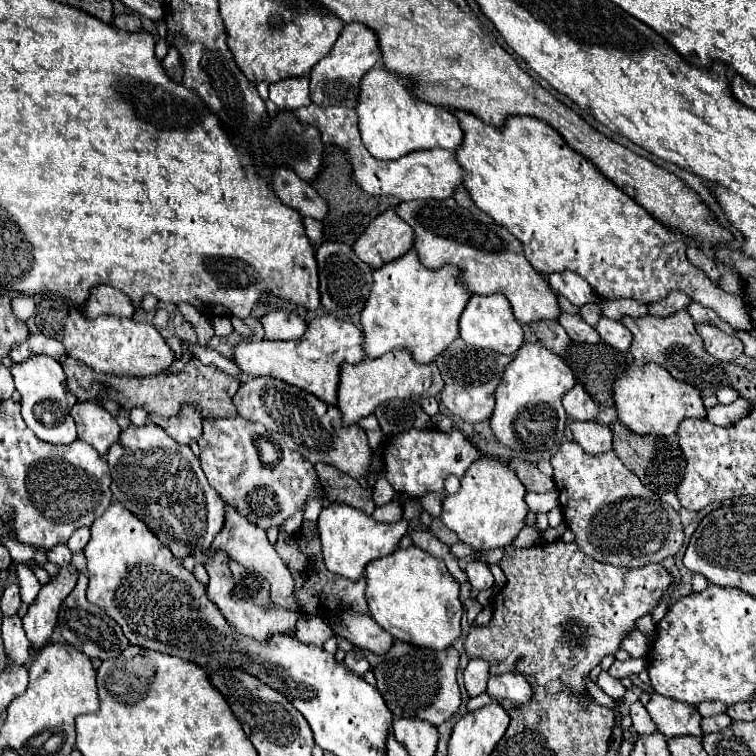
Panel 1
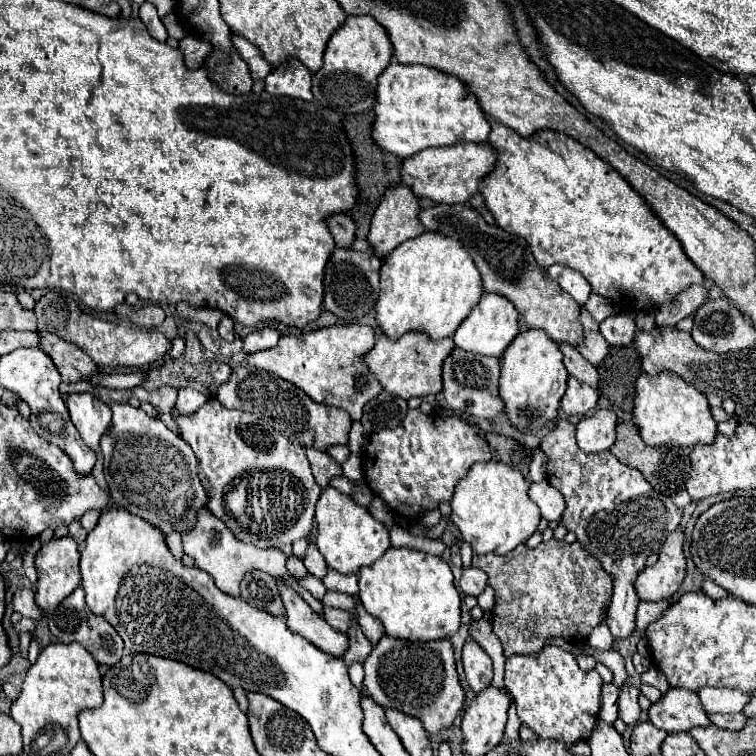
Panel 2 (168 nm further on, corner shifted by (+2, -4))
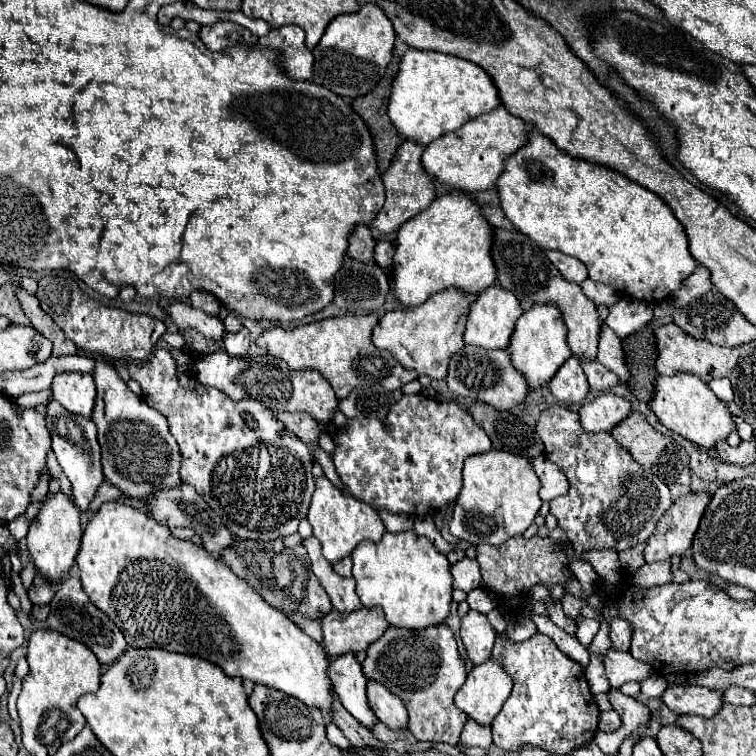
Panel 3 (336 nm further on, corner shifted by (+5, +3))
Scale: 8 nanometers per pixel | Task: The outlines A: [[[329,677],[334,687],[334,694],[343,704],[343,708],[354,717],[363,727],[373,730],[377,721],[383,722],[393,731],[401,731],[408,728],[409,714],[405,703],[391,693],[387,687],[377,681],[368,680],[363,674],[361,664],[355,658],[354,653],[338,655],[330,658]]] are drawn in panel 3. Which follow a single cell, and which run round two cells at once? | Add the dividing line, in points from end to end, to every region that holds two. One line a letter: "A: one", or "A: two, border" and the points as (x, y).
A: two, border (368, 680), (365, 683), (365, 697), (368, 701), (368, 707), (378, 720)

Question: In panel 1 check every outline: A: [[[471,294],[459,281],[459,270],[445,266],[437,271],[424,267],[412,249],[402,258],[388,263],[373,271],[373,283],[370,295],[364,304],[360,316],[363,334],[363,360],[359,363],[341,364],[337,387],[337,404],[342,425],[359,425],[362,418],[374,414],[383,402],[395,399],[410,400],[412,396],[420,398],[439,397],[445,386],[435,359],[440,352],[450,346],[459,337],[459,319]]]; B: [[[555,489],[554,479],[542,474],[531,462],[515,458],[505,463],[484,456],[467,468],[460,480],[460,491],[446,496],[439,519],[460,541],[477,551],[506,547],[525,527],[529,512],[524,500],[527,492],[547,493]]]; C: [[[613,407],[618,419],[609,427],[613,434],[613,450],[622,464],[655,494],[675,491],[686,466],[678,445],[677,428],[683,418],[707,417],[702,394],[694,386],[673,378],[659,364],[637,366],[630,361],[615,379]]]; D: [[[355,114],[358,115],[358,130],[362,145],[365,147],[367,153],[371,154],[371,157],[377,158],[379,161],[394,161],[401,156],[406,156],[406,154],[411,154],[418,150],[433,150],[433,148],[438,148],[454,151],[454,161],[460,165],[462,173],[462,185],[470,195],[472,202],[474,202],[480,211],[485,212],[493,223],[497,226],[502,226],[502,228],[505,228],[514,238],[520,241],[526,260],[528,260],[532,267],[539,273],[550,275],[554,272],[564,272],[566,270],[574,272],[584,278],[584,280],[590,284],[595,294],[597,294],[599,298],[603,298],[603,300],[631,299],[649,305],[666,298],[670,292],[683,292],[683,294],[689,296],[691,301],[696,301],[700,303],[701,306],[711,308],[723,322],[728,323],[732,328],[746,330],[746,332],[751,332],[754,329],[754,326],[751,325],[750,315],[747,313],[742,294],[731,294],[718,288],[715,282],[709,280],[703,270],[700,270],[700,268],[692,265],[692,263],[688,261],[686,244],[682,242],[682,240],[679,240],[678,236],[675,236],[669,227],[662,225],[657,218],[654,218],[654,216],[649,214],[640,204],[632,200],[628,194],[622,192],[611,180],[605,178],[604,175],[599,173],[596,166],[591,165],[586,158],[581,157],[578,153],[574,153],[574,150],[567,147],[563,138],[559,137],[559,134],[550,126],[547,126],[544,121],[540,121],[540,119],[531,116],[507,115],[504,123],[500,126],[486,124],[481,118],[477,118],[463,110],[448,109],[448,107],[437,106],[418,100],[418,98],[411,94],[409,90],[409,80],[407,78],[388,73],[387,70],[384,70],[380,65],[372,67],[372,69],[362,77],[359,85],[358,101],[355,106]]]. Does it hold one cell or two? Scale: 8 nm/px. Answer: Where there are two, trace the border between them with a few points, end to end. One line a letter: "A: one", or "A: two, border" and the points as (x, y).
A: two, border (363, 359), (373, 359), (393, 349), (403, 348), (418, 364), (434, 362)
B: two, border (507, 463), (516, 477), (527, 491)
C: two, border (617, 420), (630, 430), (640, 434), (675, 434)
D: two, border (451, 109), (450, 111), (457, 119), (462, 133), (461, 142), (455, 151)

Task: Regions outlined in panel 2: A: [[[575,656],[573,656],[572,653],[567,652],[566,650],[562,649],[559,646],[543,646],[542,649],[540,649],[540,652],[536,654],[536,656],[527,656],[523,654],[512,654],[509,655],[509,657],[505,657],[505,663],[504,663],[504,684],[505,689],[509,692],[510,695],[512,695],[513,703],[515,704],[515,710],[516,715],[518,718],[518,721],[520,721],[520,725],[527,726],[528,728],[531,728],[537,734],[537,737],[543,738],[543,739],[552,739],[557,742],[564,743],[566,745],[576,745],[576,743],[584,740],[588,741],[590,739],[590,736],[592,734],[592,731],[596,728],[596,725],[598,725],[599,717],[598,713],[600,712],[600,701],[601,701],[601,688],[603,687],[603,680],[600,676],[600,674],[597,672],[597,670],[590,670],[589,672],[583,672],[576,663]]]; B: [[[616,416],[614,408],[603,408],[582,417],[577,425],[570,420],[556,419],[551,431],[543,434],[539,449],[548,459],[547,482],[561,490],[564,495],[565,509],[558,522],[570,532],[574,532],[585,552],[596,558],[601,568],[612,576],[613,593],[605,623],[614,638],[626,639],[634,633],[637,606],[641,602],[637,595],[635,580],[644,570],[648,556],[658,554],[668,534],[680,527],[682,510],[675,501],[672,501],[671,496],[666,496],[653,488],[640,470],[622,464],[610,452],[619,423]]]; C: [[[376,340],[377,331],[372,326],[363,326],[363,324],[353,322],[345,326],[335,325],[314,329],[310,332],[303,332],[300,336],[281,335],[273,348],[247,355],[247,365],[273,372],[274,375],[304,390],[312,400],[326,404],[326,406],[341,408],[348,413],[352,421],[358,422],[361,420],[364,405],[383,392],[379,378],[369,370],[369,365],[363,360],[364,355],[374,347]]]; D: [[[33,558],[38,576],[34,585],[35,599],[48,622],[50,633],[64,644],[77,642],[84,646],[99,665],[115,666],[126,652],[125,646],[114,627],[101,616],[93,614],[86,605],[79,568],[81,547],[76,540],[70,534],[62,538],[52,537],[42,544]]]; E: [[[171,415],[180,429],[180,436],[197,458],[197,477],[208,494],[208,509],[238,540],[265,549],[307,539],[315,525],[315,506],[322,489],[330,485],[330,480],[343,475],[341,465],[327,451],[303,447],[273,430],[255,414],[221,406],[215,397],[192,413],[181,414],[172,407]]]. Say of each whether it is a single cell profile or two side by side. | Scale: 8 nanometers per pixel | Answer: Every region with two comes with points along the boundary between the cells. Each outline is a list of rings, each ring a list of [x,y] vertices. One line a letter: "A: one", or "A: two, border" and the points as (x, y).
A: one
B: two, border (576, 425), (575, 440), (585, 452), (609, 449)
C: one
D: two, border (80, 585), (51, 612), (44, 616)
E: two, border (303, 447), (303, 452), (309, 463), (312, 475), (322, 488)

